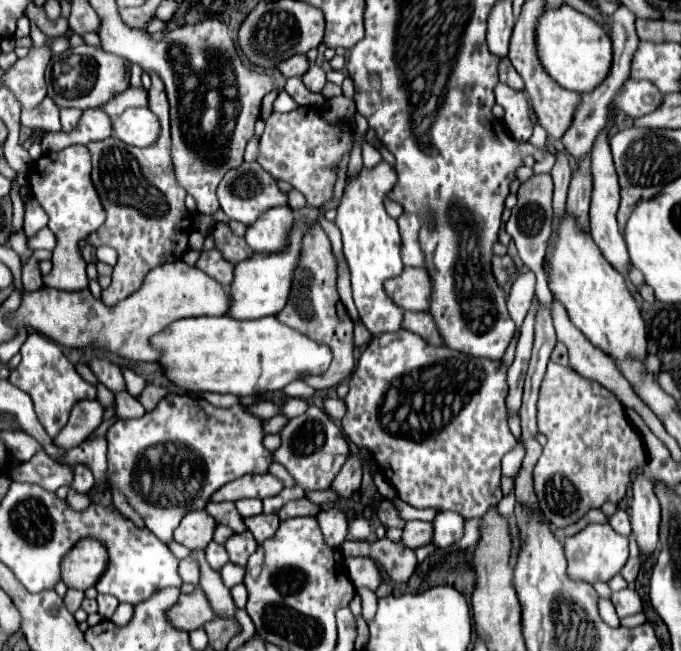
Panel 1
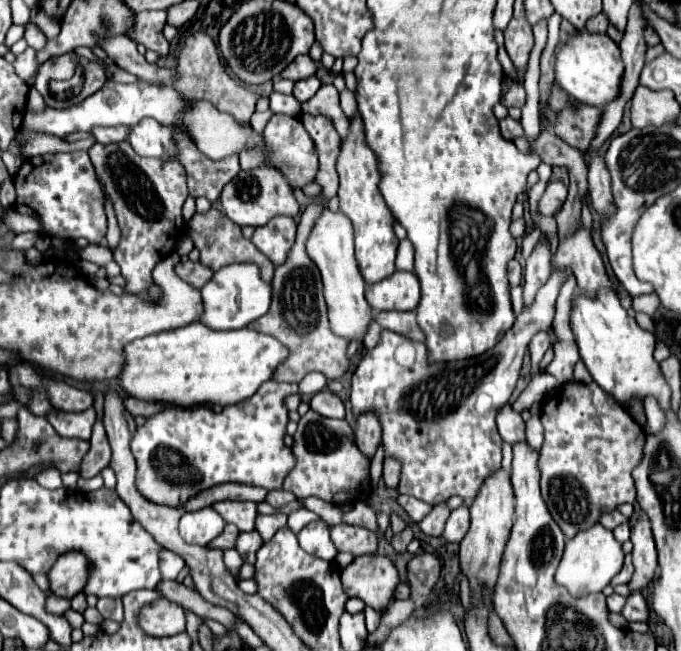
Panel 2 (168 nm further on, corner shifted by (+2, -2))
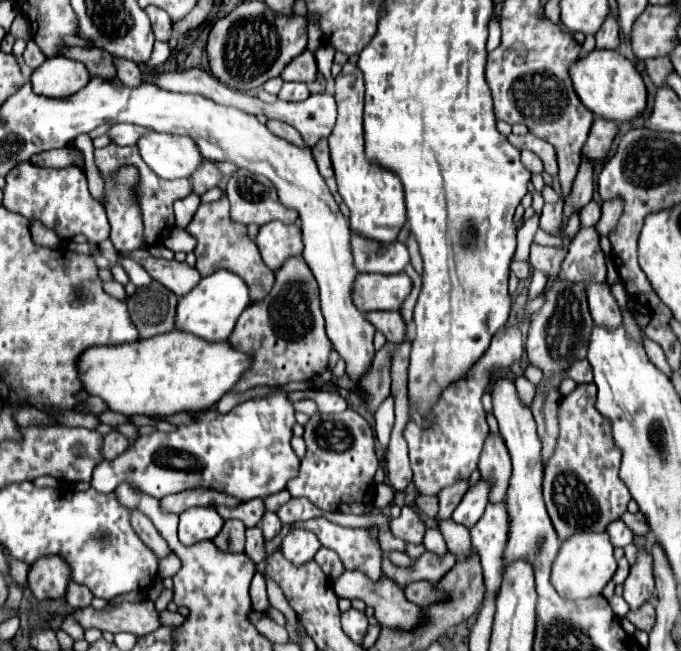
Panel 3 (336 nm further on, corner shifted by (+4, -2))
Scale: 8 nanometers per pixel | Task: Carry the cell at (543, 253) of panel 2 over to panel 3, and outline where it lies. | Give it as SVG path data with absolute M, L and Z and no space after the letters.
M582 156L582 162L580 162L580 170L578 170L578 176L574 180L574 186L572 186L572 194L568 196L566 204L564 204L564 224L568 220L568 216L580 208L584 208L590 200L592 200L592 194L594 194L594 164L590 158L584 158Z

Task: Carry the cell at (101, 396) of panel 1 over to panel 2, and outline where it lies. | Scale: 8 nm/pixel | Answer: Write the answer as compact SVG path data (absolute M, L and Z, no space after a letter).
M96 420L94 430L92 430L92 438L90 438L90 450L88 450L88 454L84 456L84 460L80 464L80 476L82 478L94 478L108 464L110 464L108 438L106 438L106 432L104 432L102 422Z

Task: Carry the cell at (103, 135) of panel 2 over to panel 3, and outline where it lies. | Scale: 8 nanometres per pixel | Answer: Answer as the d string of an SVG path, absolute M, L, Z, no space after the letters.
M120 124L120 126L112 126L108 134L112 136L112 142L114 142L114 144L120 144L120 146L132 146L132 144L136 144L146 132L150 132L150 130L144 130L142 126Z

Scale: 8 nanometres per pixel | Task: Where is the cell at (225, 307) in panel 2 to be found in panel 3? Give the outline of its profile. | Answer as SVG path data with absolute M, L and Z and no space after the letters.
M218 270L212 276L202 278L188 296L178 300L176 308L176 330L194 334L198 338L204 338L208 342L222 342L228 340L228 336L234 330L234 324L238 316L242 314L244 308L248 308L250 296L248 296L248 286L246 282L228 272L228 270Z

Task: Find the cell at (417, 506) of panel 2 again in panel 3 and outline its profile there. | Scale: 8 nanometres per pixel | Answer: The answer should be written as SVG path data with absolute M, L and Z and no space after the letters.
M418 496L416 504L418 504L420 512L424 512L430 518L436 518L436 514L438 514L438 498L436 496Z

